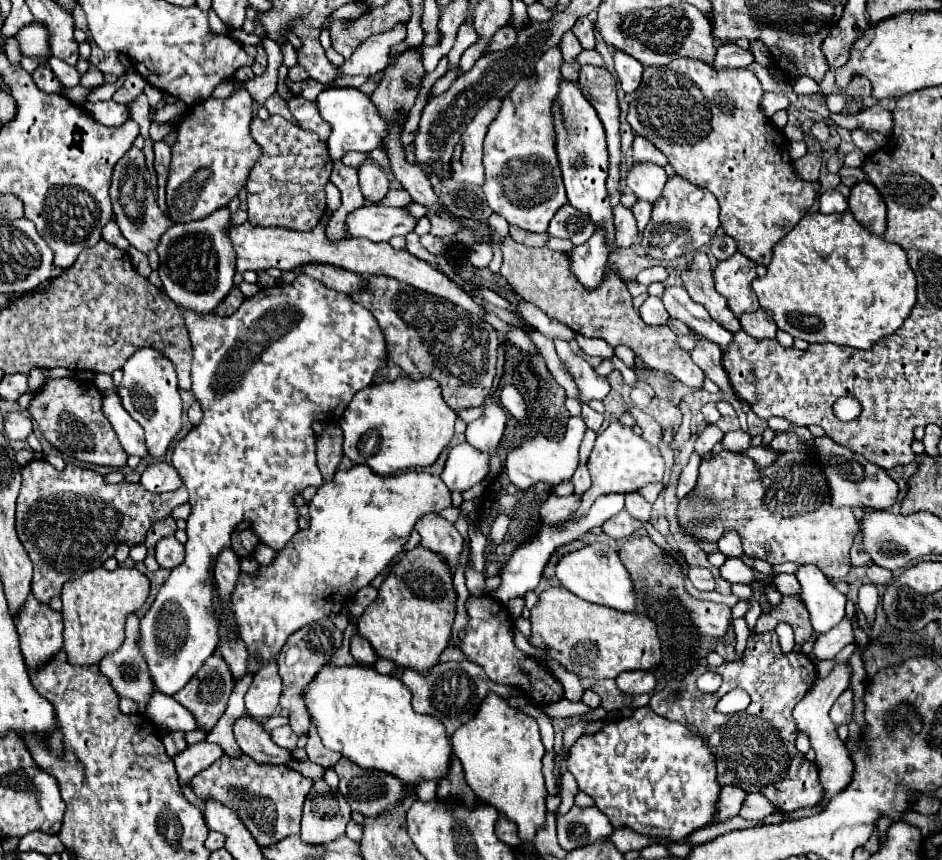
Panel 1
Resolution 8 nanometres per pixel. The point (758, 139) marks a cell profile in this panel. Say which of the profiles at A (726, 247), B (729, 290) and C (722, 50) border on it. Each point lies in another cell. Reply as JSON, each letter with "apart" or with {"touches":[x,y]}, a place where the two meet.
{"A":{"touches":[733,239]},"B":{"touches":[747,257]},"C":{"touches":[725,68]}}

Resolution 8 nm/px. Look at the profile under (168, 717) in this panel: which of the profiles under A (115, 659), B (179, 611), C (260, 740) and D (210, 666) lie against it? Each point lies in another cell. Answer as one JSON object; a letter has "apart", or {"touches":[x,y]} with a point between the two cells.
{"A":{"touches":[147,701]},"B":{"touches":[164,694]},"C":"apart","D":{"touches":[186,709]}}

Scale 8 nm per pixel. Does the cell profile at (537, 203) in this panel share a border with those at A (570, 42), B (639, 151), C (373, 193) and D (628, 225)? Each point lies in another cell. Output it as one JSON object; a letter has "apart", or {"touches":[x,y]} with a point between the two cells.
{"A":{"touches":[561,53]},"B":"apart","C":"apart","D":"apart"}

